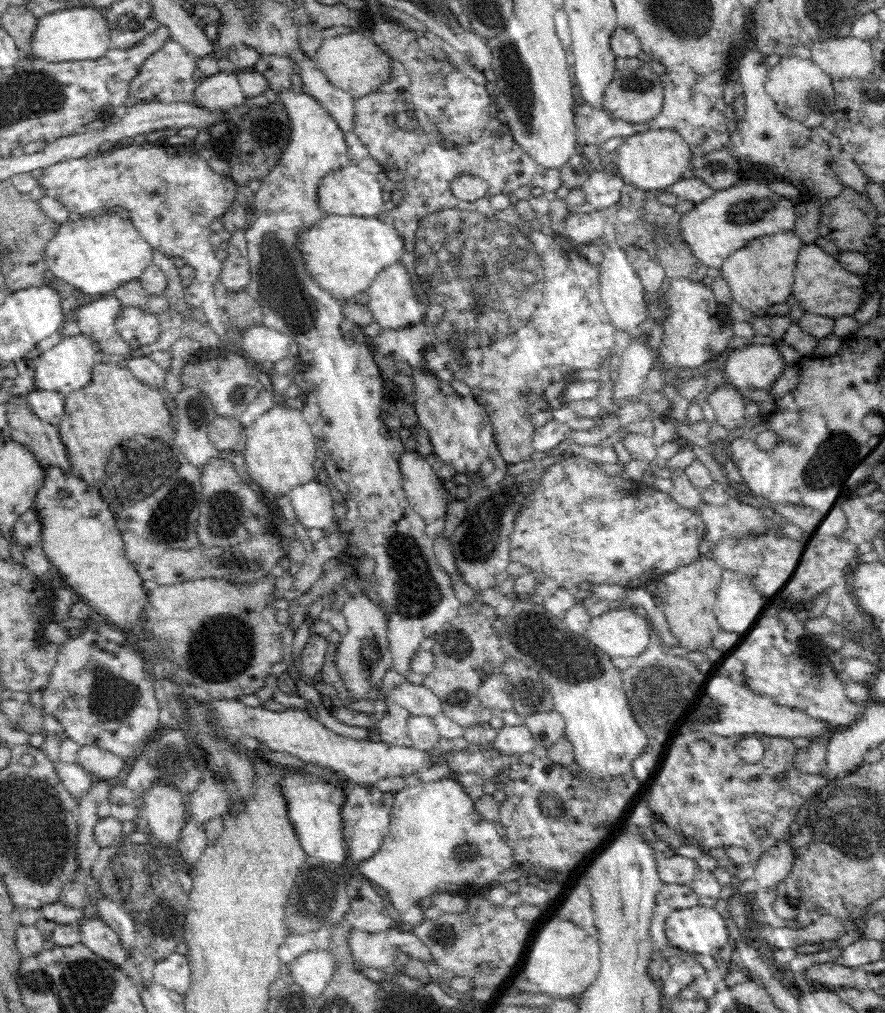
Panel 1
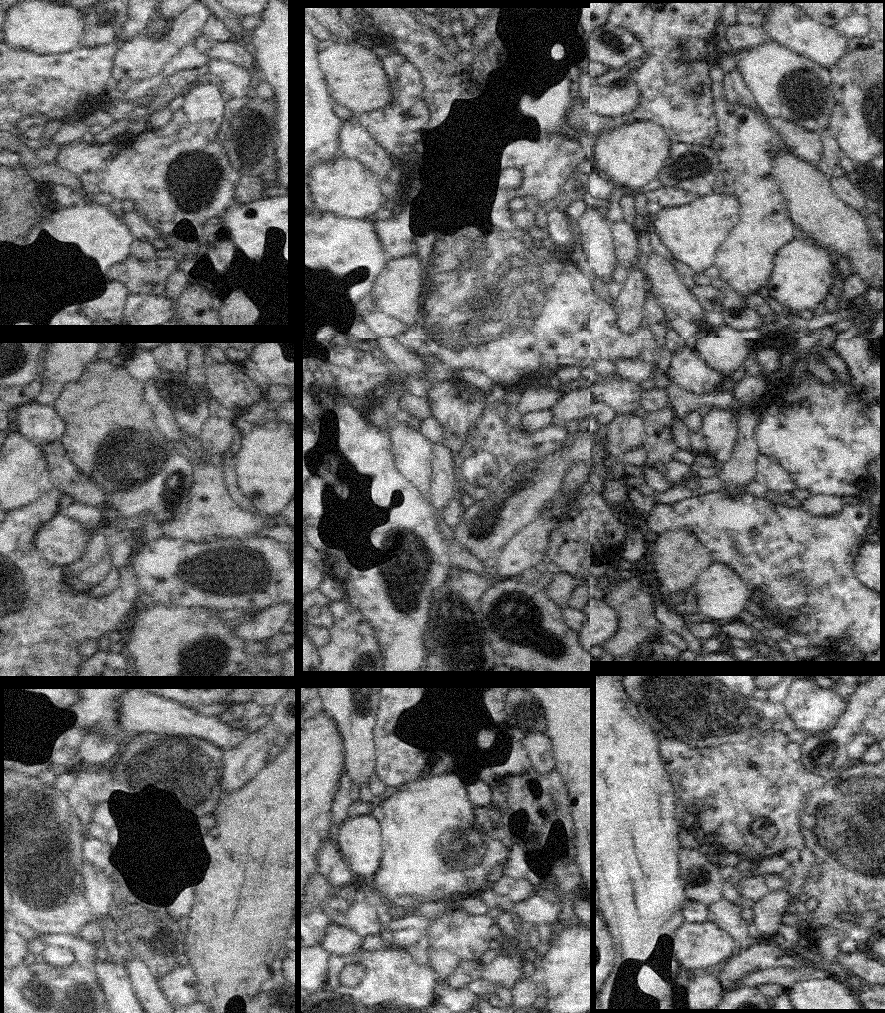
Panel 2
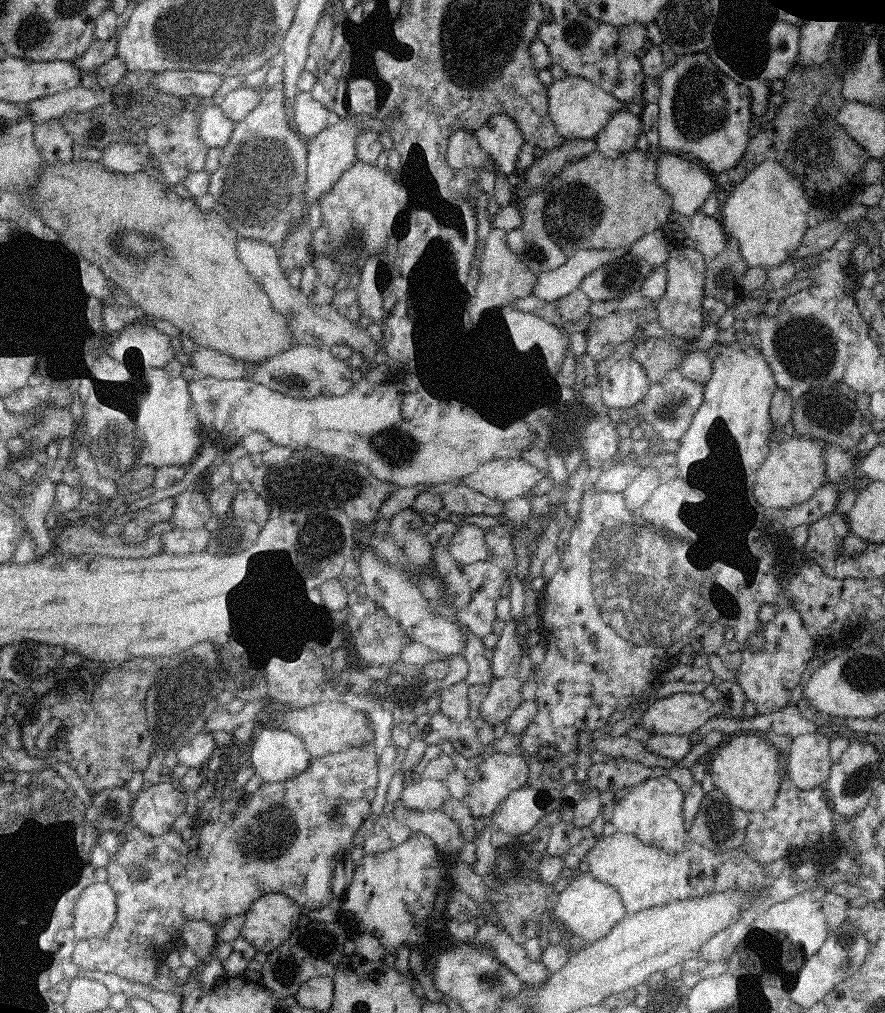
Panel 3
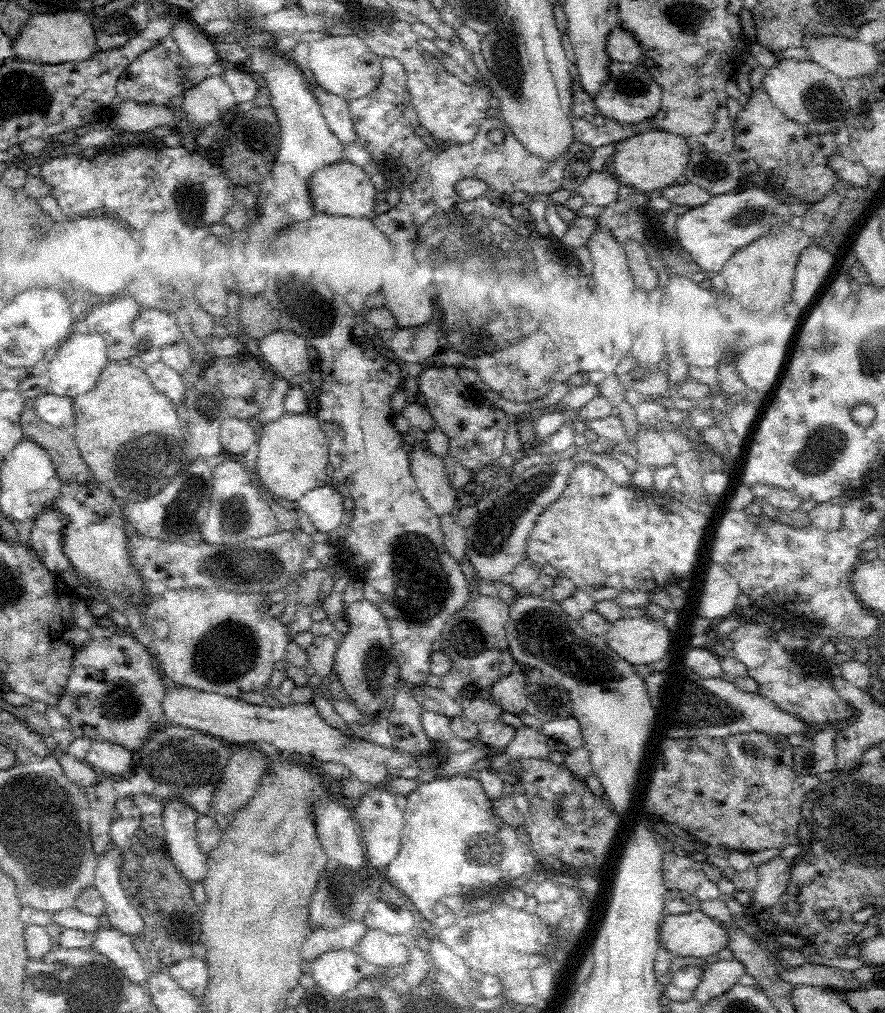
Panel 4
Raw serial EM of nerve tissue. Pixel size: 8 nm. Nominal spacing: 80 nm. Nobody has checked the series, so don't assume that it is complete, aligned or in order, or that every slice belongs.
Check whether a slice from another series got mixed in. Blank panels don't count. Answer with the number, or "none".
none

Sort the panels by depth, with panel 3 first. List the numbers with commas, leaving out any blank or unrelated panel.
3, 2, 4, 1

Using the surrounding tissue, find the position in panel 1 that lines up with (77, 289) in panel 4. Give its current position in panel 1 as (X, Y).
(66, 292)

